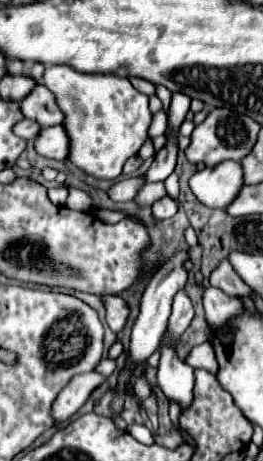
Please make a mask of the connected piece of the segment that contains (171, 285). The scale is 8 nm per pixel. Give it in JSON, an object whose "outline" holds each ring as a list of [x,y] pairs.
{"outline":[[[188,249],[184,251],[176,251],[152,277],[148,289],[142,295],[142,303],[140,303],[140,315],[132,327],[132,339],[130,339],[130,359],[132,363],[138,361],[146,361],[158,347],[162,341],[162,335],[166,331],[168,325],[168,317],[170,317],[170,307],[172,307],[172,299],[174,295],[186,285],[188,279],[188,271],[184,269],[184,263],[190,259]]]}

